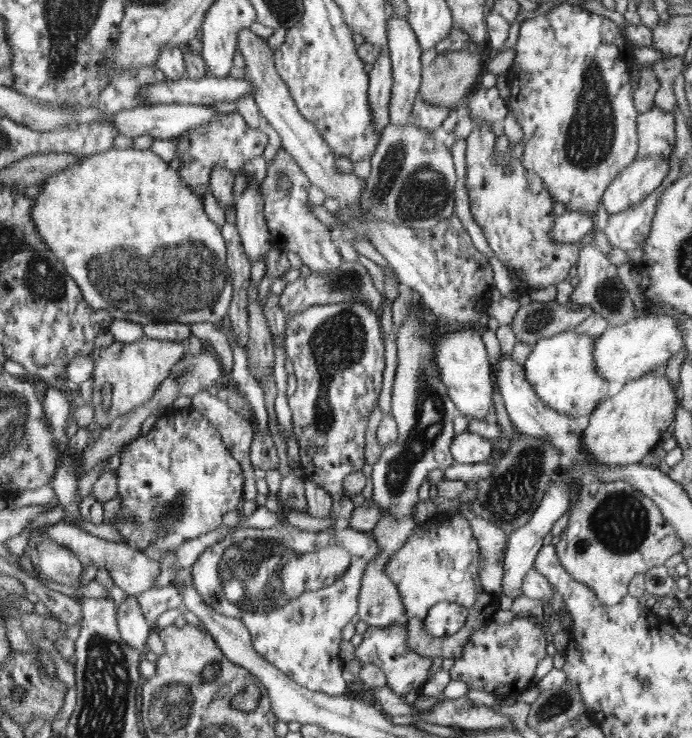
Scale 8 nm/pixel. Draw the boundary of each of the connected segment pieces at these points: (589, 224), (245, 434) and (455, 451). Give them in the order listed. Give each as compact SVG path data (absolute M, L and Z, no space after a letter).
M580 210L566 211L557 216L550 236L558 244L570 244L570 242L580 244L582 238L592 232L593 228L594 216L588 216L586 212L580 212Z
M202 391L192 397L191 407L205 415L221 431L221 436L232 452L233 458L241 464L242 470L245 471L246 500L256 503L256 498L258 498L257 479L250 459L250 444L254 438L254 428L248 419L231 410L227 401L222 401L207 391Z
M468 430L454 438L450 452L459 464L488 462L497 455L488 439Z

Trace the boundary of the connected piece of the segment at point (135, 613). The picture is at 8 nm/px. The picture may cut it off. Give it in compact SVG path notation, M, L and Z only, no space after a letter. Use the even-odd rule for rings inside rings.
M129 595L125 601L116 614L117 627L122 640L128 646L136 648L144 657L144 654L149 650L146 645L148 636L150 636L149 622L139 608L137 596Z

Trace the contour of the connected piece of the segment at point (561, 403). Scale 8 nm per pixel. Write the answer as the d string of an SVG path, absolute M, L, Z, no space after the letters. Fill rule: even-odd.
M570 329L536 342L524 362L525 378L528 379L530 387L536 392L538 399L557 414L574 418L590 416L607 397L609 382L598 377L593 360L595 340L597 339L577 334Z

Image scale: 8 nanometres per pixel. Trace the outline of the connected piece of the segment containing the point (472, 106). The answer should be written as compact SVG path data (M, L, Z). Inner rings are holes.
M481 84L474 88L474 94L468 95L467 112L474 119L503 121L508 114L507 101L500 96L496 87L486 88Z

